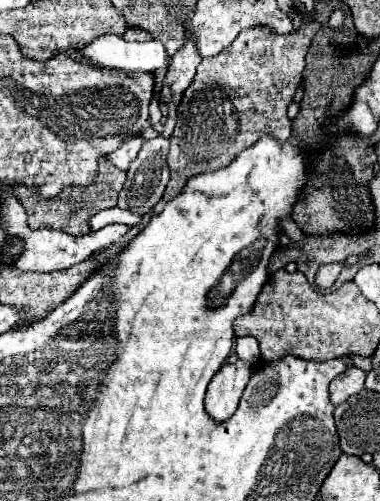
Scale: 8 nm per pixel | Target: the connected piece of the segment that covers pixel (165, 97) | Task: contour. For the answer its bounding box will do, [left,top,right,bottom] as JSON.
[159,40,201,136]

